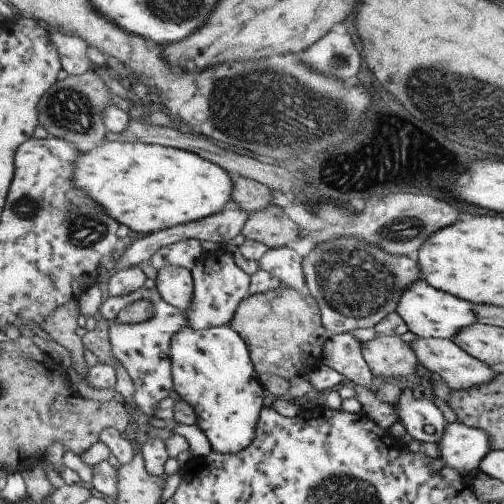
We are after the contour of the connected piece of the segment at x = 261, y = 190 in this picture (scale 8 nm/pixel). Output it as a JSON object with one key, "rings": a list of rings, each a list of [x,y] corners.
{"rings":[[[231,172],[233,176],[237,176],[237,182],[235,182],[235,188],[233,188],[233,202],[235,206],[238,206],[241,210],[246,210],[248,213],[257,212],[257,210],[265,210],[265,208],[269,208],[271,204],[273,204],[273,194],[271,194],[271,189],[263,182],[259,182],[259,180],[253,180],[253,178],[247,178],[247,176],[241,176],[241,174],[234,174]]]}

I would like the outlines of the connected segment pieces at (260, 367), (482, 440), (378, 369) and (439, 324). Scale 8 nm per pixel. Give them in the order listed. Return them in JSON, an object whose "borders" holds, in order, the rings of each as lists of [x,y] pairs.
{"borders":[[[[281,286],[275,290],[253,294],[245,298],[237,308],[230,325],[247,341],[257,373],[264,371],[290,379],[299,375],[308,375],[318,367],[315,364],[319,364],[319,356],[321,356],[319,336],[323,334],[324,327],[320,319],[320,308],[310,295],[295,290],[295,288]]],[[[457,421],[445,424],[436,445],[437,459],[444,467],[455,469],[460,478],[468,483],[473,479],[473,470],[490,450],[487,434],[483,430],[467,428]]],[[[374,336],[361,343],[360,349],[375,382],[383,377],[409,376],[418,363],[411,347],[398,336]]],[[[422,278],[411,282],[399,298],[395,312],[405,322],[410,332],[421,338],[451,338],[455,332],[461,328],[476,322],[473,314],[473,306],[470,302],[465,302],[460,298],[455,298],[451,294],[437,290],[429,286]]]]}

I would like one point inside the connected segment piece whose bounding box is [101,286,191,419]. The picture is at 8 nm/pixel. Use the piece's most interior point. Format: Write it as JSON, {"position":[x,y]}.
{"position":[144,349]}

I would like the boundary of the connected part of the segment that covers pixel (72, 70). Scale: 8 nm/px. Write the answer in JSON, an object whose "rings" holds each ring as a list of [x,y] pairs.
{"rings":[[[53,32],[51,38],[53,38],[51,42],[57,46],[62,68],[69,75],[81,75],[93,68],[93,62],[89,60],[89,54],[87,54],[89,48],[81,38],[61,34],[61,32]]]}

